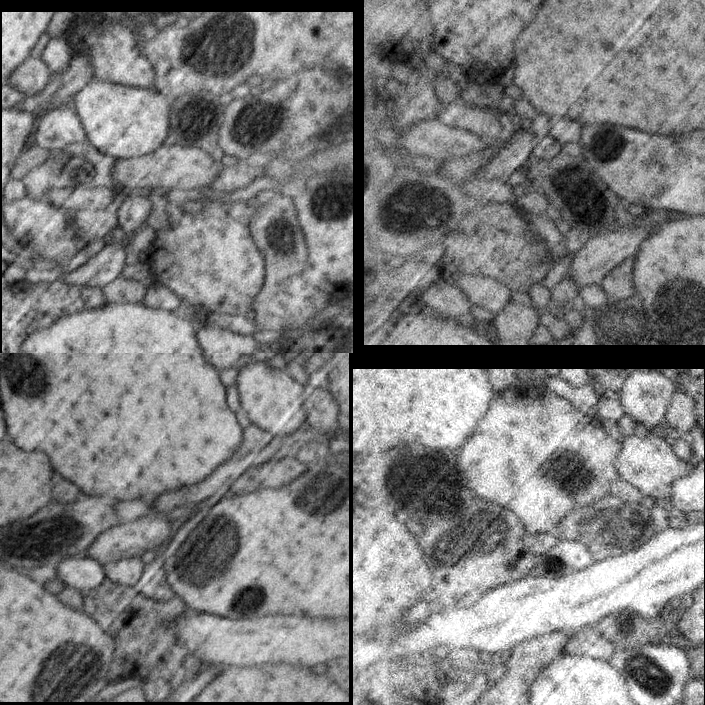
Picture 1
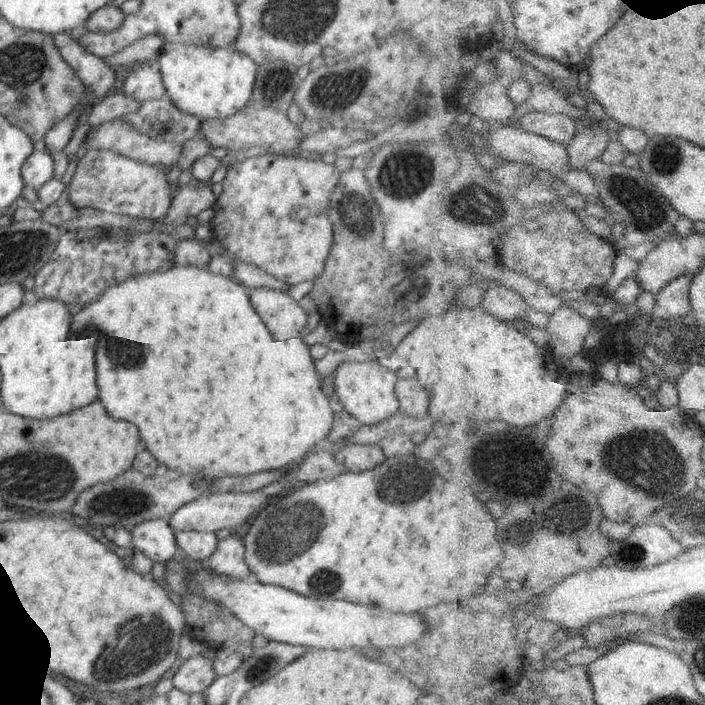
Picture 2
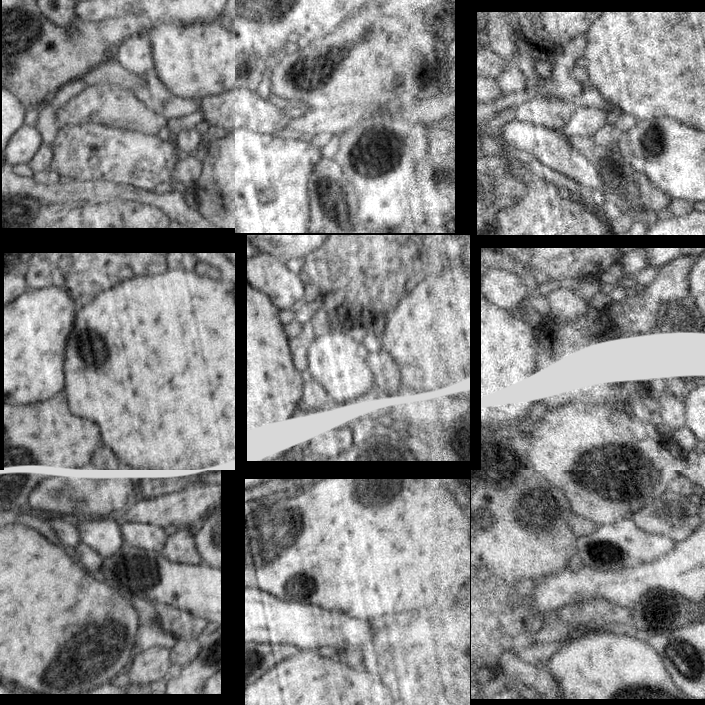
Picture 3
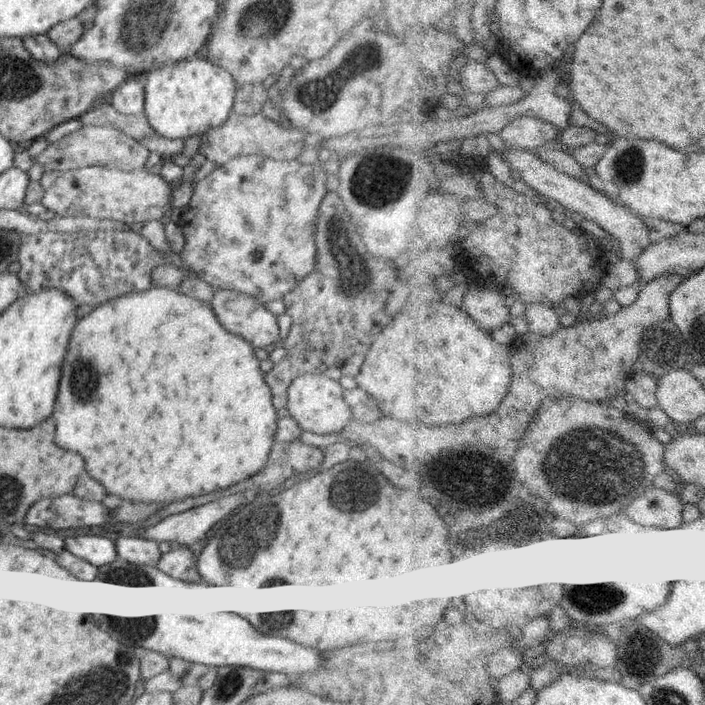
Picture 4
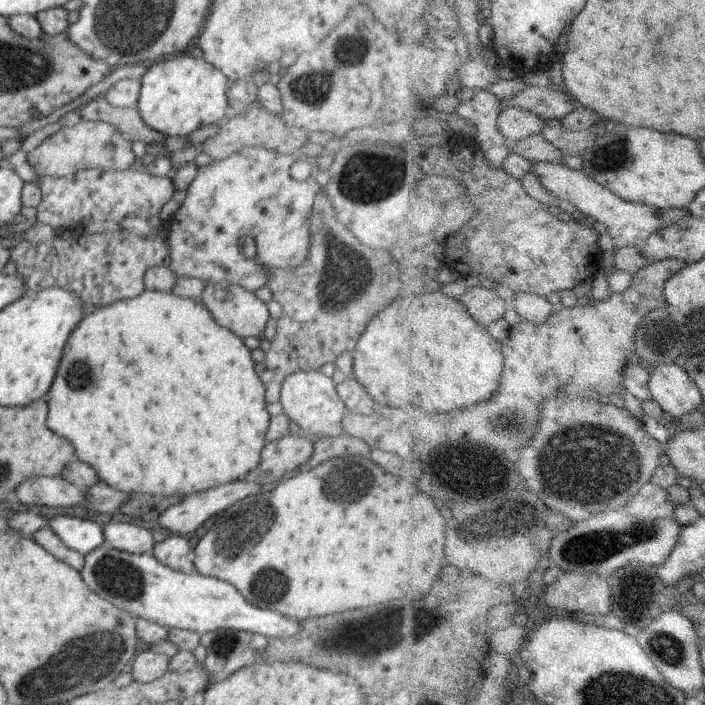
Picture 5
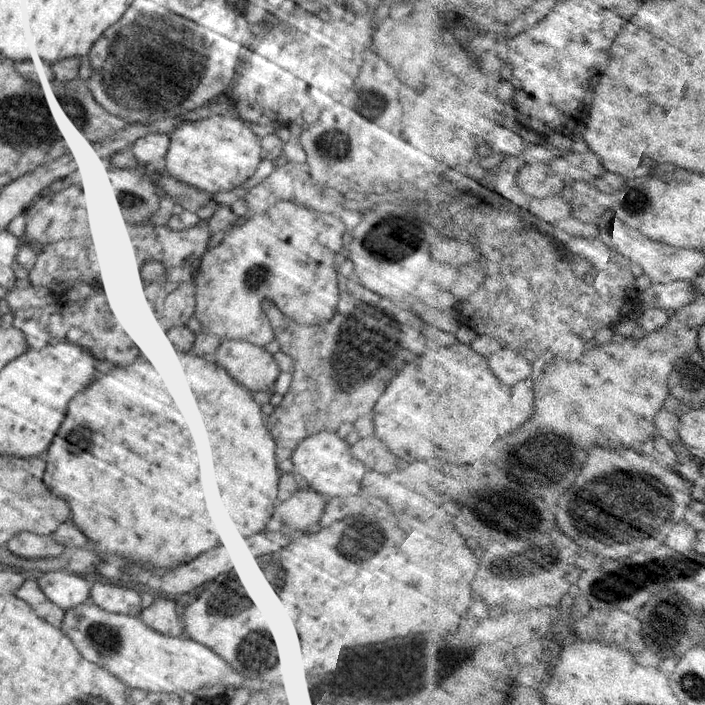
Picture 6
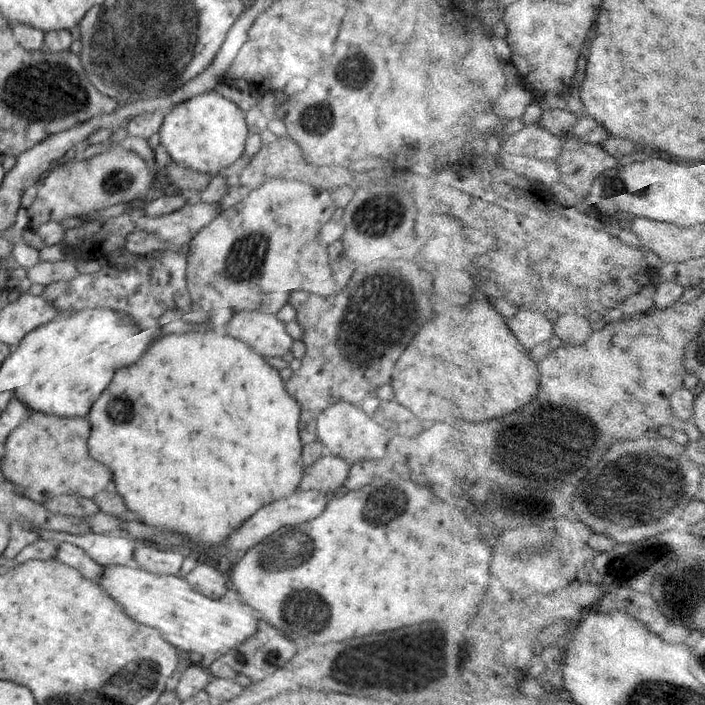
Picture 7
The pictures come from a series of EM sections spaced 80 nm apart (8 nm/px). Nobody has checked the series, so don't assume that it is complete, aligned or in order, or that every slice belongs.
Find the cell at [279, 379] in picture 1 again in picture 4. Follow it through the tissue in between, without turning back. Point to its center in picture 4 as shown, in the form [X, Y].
[316, 402]

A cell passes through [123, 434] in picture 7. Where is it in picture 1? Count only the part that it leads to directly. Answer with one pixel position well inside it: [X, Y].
[114, 386]

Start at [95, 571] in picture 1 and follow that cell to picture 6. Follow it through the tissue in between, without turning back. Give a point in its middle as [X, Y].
[67, 591]

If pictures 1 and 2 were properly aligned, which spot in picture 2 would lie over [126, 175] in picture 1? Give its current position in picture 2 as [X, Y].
[201, 130]

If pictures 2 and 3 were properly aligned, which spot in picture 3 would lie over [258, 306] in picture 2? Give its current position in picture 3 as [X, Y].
[258, 275]

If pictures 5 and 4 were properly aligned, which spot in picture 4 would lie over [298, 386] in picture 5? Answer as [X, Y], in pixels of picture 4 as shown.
[303, 395]

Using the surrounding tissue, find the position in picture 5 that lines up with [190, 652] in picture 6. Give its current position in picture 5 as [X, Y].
[199, 592]

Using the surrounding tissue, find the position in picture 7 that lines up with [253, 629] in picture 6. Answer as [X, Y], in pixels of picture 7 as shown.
[302, 585]

